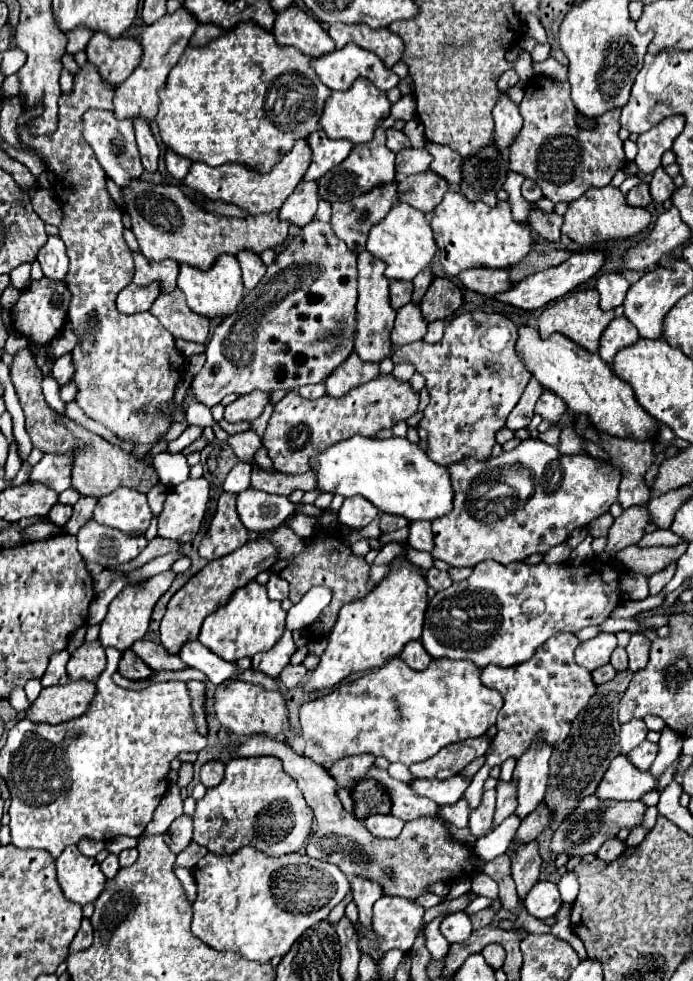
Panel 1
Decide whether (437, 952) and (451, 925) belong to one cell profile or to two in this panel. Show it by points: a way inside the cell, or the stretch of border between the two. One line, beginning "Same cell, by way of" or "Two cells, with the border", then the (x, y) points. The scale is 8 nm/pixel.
Two cells, with the border (445, 915), (444, 920), (440, 924), (439, 930), (442, 933), (442, 936), (444, 936), (444, 938), (448, 941), (449, 945)

